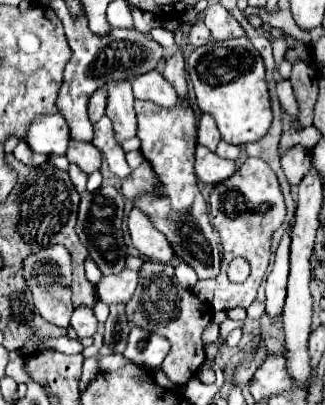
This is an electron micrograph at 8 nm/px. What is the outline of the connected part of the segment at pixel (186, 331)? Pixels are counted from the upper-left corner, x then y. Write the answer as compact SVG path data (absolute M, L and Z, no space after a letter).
M145 261L139 269L139 285L131 297L131 301L125 305L127 319L143 327L147 331L153 331L157 335L163 335L171 343L171 353L163 361L163 373L169 377L173 385L183 387L191 377L195 377L197 369L205 361L205 349L201 341L203 329L213 319L213 309L209 309L207 303L199 301L193 291L183 289L177 279L173 265L169 263L157 263L157 261Z

